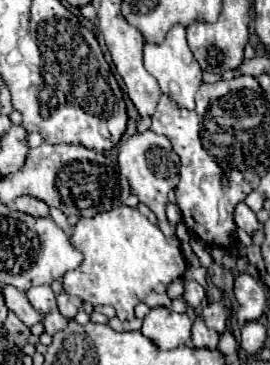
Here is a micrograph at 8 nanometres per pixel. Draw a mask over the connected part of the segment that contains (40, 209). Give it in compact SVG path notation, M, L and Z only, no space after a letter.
M22 195L16 199L16 209L18 211L24 211L28 215L34 215L34 217L44 217L48 215L48 205L40 199L34 199L34 197L28 197L28 195Z

